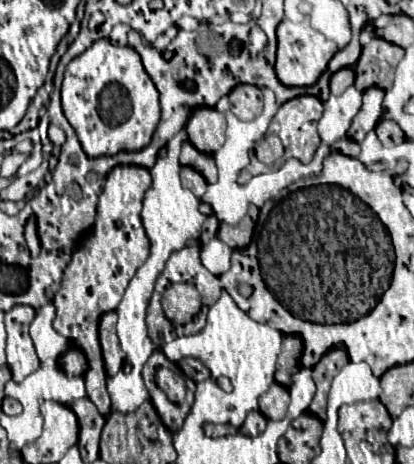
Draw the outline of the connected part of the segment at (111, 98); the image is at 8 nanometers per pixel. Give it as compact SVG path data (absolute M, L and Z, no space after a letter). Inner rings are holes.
M109 39L95 41L67 65L61 99L63 113L91 159L119 151L141 151L159 123L159 93L145 73L139 53L131 47L111 45Z

